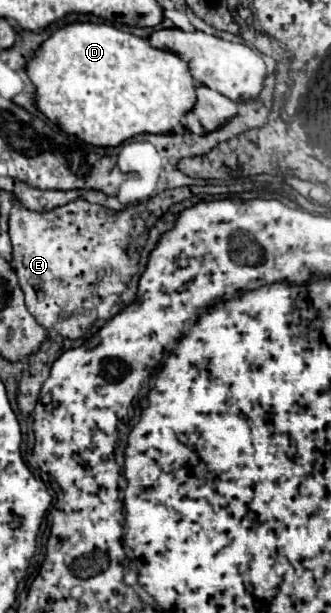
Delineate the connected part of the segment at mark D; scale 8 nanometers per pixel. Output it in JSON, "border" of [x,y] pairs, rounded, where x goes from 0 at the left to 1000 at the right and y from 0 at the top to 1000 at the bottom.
{"border":[[[221,36],[154,55],[82,101],[82,121],[106,137],[112,176],[184,212],[293,241],[360,238],[414,219],[511,219],[553,206],[559,186],[595,166],[589,131],[571,108],[529,88],[462,78],[444,65],[372,52],[335,39]]]}

